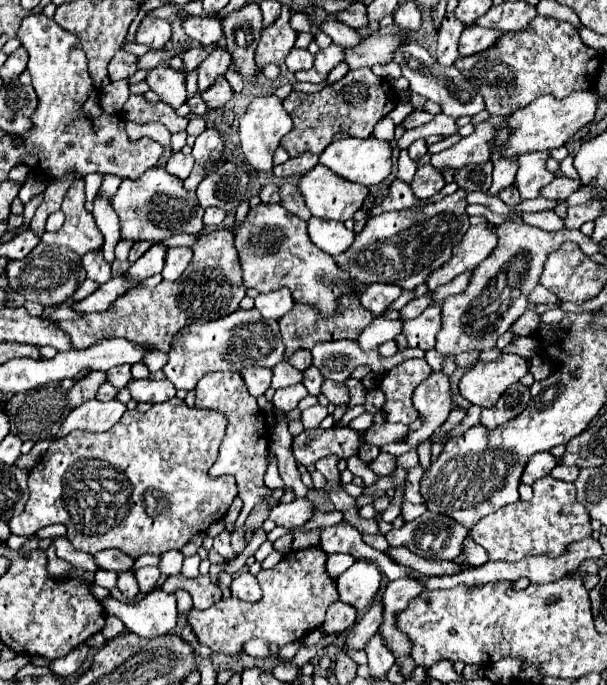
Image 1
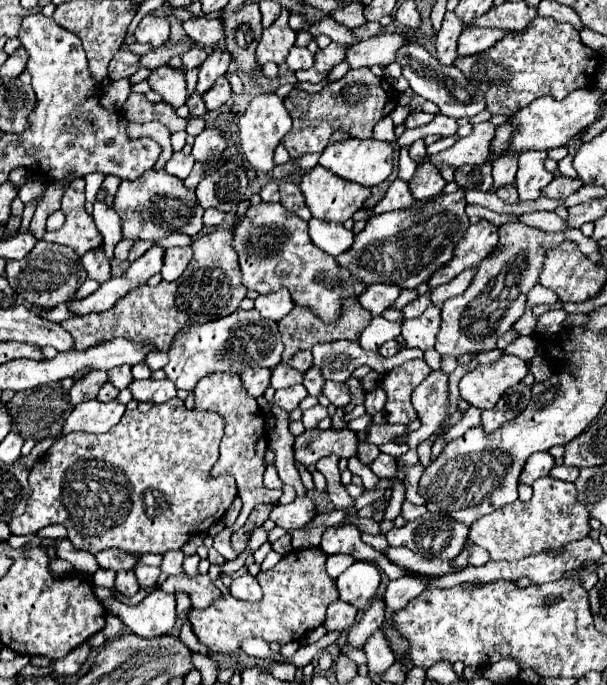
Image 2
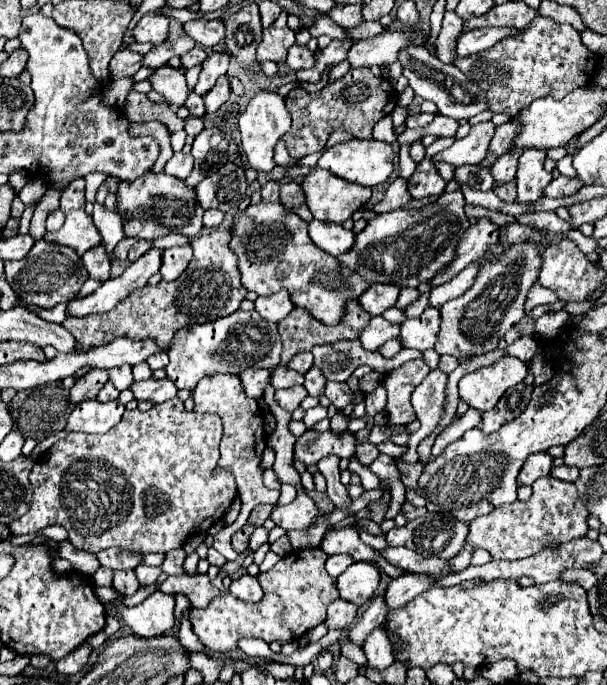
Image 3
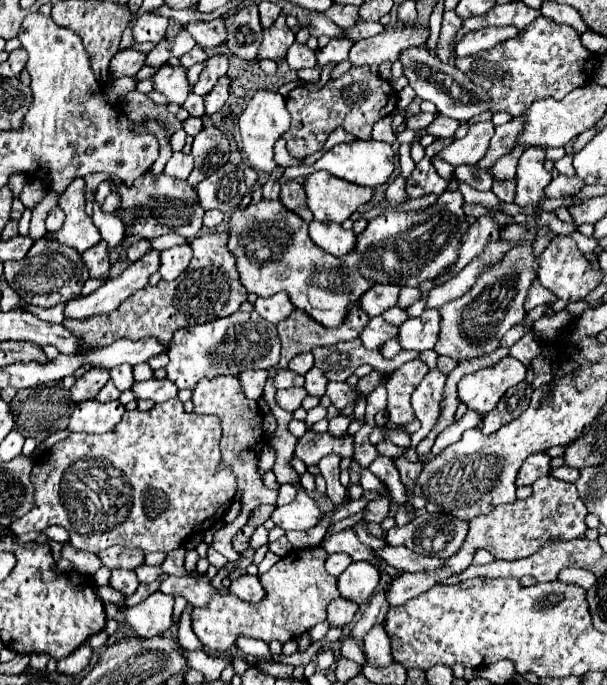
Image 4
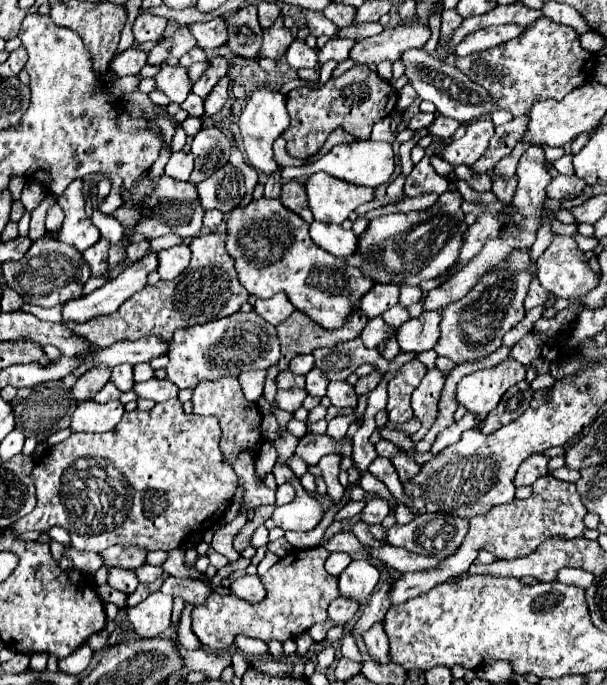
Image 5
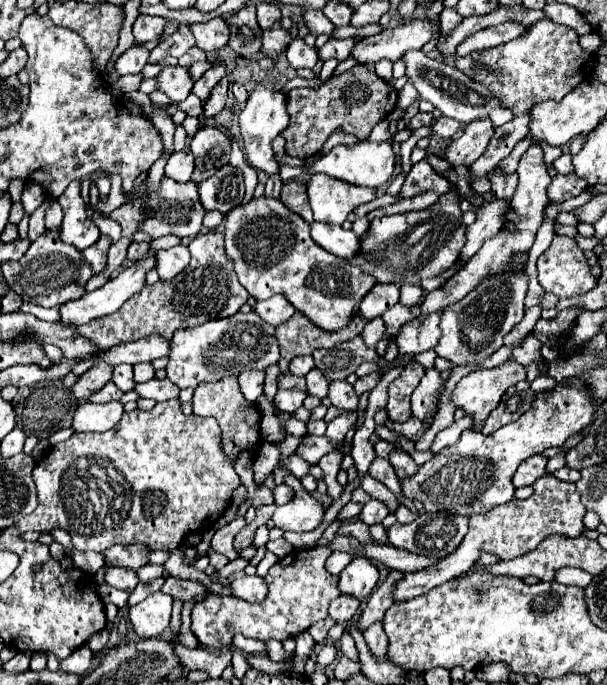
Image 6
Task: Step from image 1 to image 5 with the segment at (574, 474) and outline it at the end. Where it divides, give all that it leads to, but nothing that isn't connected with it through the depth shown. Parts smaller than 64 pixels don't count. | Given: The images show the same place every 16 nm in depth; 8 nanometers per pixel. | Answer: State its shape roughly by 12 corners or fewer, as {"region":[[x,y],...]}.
{"region":[[568,466],[554,470],[552,476],[564,482],[576,482],[578,470]]}

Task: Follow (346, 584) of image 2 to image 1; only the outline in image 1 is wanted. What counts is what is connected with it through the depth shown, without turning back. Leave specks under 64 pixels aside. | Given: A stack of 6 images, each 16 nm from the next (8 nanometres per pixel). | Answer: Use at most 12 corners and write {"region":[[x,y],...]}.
{"region":[[354,562],[338,580],[340,600],[364,612],[380,588],[372,562]]}

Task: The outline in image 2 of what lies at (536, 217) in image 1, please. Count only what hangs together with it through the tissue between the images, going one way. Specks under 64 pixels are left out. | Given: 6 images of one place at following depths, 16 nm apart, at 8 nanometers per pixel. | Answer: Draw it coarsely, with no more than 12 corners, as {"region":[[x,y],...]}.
{"region":[[554,211],[524,213],[522,223],[546,232],[568,229]]}

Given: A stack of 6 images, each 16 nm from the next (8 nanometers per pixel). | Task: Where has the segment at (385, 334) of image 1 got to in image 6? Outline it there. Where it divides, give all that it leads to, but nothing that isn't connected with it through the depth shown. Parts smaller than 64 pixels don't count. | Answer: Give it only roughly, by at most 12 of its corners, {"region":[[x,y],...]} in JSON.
{"region":[[382,318],[370,320],[362,330],[362,340],[368,348],[385,336]]}

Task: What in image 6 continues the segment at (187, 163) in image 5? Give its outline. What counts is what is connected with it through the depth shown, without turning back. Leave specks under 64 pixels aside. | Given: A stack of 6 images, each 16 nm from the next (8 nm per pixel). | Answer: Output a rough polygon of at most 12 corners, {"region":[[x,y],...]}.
{"region":[[174,152],[166,176],[188,182],[194,170],[192,152]]}

